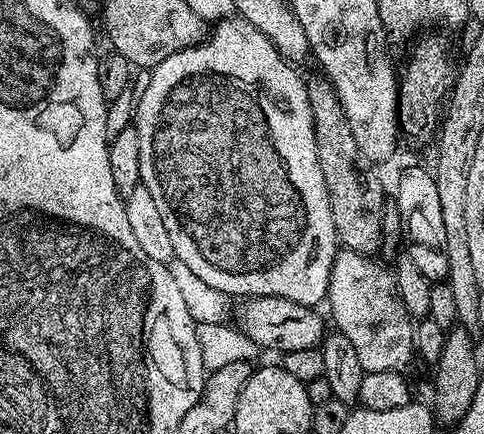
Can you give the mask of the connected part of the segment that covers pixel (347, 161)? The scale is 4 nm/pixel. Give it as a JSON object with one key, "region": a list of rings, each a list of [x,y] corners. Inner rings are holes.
{"region":[[[324,76],[313,79],[310,77],[307,85],[311,120],[315,128],[315,152],[321,161],[323,180],[327,184],[331,220],[335,220],[338,243],[347,250],[376,255],[381,250],[381,221],[387,205],[385,190],[377,182],[370,186],[365,183],[365,178],[361,175],[363,159],[359,144],[355,144],[355,132],[351,132],[351,124],[347,124],[343,104],[329,79]]]}

